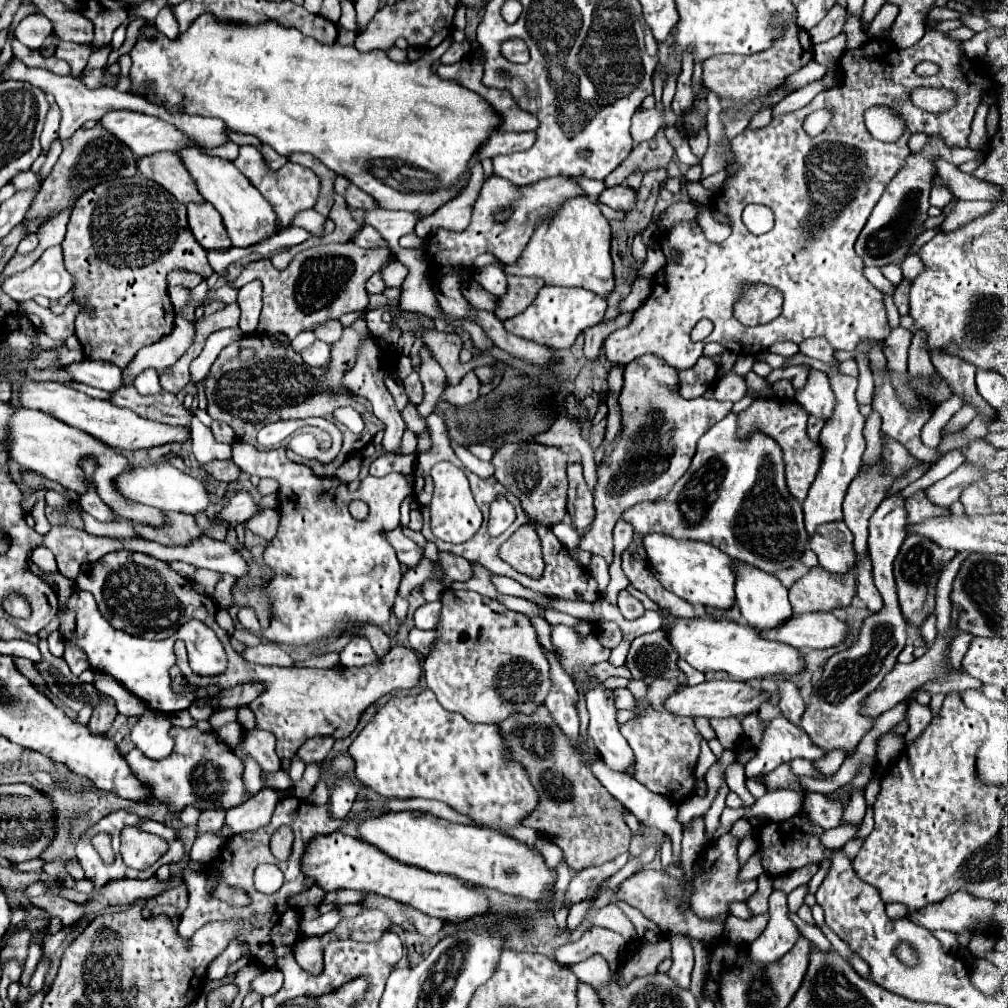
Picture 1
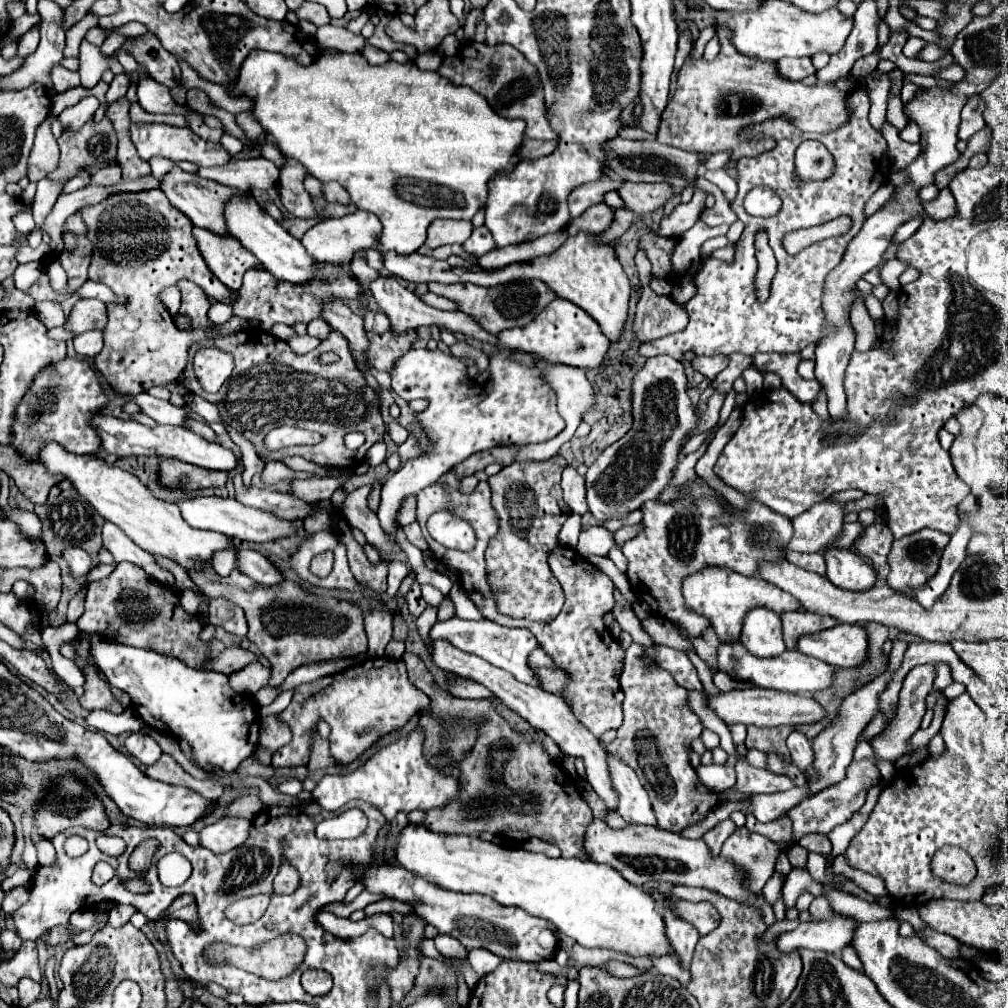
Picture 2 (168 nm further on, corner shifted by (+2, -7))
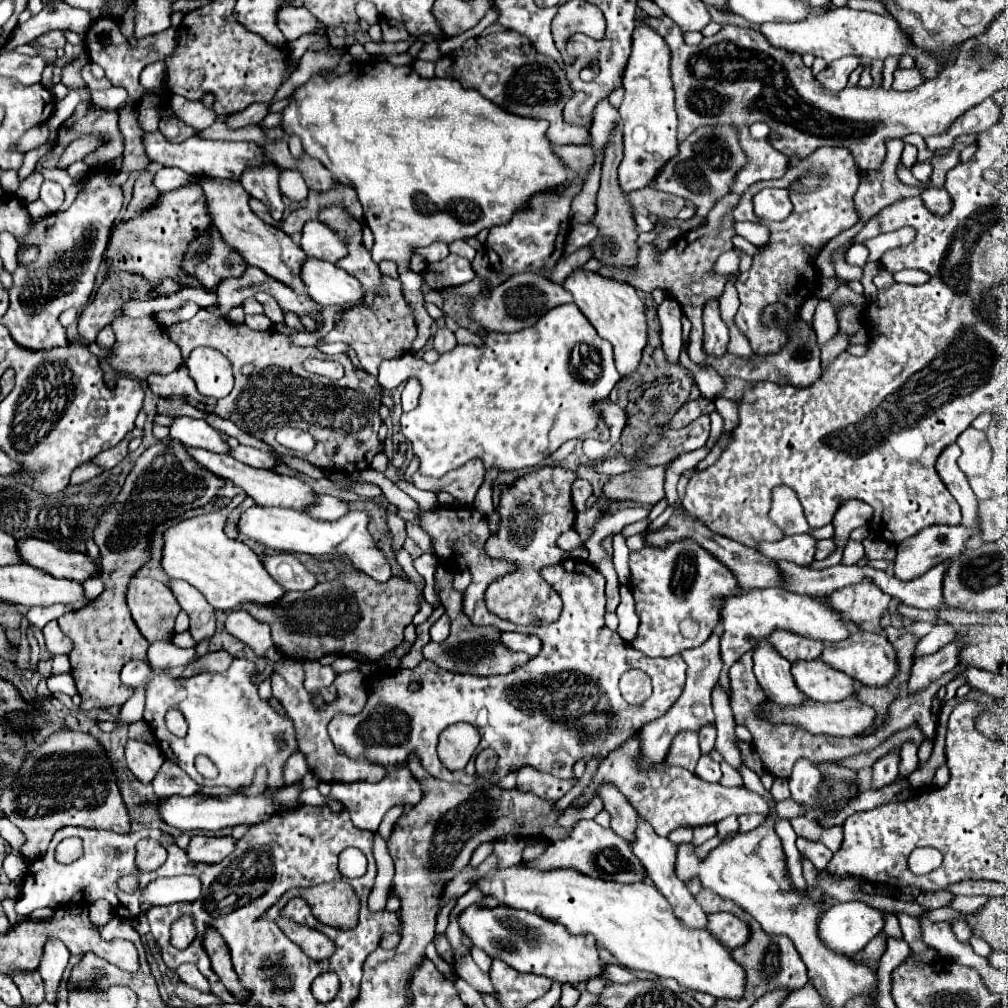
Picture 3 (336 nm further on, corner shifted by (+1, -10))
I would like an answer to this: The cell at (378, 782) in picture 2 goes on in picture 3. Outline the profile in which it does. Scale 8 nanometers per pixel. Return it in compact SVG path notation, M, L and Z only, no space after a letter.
M400 766L392 774L384 776L380 782L352 782L352 784L334 782L330 790L330 798L344 804L350 810L350 816L356 828L376 832L378 824L382 822L382 816L392 806L416 806L422 800L422 788L420 788L420 782L408 770L408 766Z

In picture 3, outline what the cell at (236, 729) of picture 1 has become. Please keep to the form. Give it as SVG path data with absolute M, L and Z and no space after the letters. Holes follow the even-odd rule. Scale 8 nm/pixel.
M132 660L126 662L120 680L130 688L144 686L146 692L146 710L144 720L150 726L152 734L156 736L158 744L166 744L172 754L174 762L198 784L202 786L228 786L228 788L242 788L252 782L254 770L258 766L268 766L270 778L266 786L282 786L282 766L296 750L296 736L294 736L294 724L290 718L278 716L268 702L260 700L258 688L252 684L252 674L256 672L256 664L248 660L234 660L232 666L222 674L198 674L192 678L176 678L170 676L162 668L154 668L144 660ZM170 708L176 708L182 712L182 716L188 722L188 734L184 738L174 736L164 722L164 716ZM196 756L208 756L216 768L218 778L210 780L196 772L194 760Z

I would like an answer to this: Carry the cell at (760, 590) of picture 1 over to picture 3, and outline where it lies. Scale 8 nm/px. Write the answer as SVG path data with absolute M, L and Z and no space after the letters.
M768 638L764 642L756 642L756 650L752 650L754 656L754 674L760 682L760 686L766 692L766 698L778 704L802 704L806 696L796 688L792 674L790 674L790 662L772 650L768 646Z

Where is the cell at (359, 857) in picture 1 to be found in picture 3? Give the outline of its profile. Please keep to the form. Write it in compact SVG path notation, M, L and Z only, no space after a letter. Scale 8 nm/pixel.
M472 904L458 914L458 926L464 936L470 938L472 946L484 950L490 958L498 958L518 972L532 972L558 980L562 984L586 982L600 974L600 958L592 936L572 936L562 924L540 918L526 910L514 910L508 906L486 908Z

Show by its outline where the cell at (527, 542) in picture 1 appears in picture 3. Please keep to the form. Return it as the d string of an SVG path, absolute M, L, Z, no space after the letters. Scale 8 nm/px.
M542 466L520 478L502 490L496 512L500 516L498 532L488 538L486 552L492 558L514 562L516 570L496 578L484 598L492 614L520 624L520 626L546 626L558 620L562 602L552 586L546 586L540 578L540 570L550 564L562 562L566 552L556 546L556 540L562 532L574 528L576 510L570 498L570 486L576 480L576 474L562 466Z

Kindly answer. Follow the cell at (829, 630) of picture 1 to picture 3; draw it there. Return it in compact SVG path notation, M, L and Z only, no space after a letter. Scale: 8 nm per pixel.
M858 630L856 634L852 634L852 638L846 638L844 642L834 642L832 646L824 646L820 660L866 686L882 686L896 674L896 654L886 636L872 634L866 630Z

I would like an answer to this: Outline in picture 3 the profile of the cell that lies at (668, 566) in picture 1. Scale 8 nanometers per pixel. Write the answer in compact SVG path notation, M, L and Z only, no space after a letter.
M740 588L736 594L716 598L716 600L722 602L720 622L724 626L724 632L720 636L720 656L722 656L724 668L722 668L722 674L720 674L720 684L724 686L726 692L730 690L728 668L744 652L754 648L756 638L766 638L776 628L786 628L786 630L792 630L796 634L816 638L816 640L822 640L822 642L838 642L838 640L844 640L844 638L850 636L846 624L830 606L826 606L826 604L814 600L814 598L808 598L808 596L792 594L784 588L762 588L762 590Z

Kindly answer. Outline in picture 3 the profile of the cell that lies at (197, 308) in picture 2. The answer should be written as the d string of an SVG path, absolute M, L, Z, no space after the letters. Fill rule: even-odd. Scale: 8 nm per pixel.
M200 308L192 320L176 322L168 330L168 336L180 346L182 356L188 356L196 346L212 346L220 352L224 352L226 358L230 358L234 368L234 390L222 398L206 398L200 396L196 390L194 380L188 376L186 364L182 364L176 372L166 376L152 374L148 378L150 390L162 398L170 400L184 400L192 404L194 408L200 408L204 412L214 412L222 418L232 420L240 430L264 440L266 444L276 448L276 432L282 426L292 426L292 414L294 414L294 428L310 430L310 434L316 440L316 448L304 456L310 464L324 468L326 472L358 472L370 468L372 458L380 452L378 442L378 428L382 426L382 418L378 414L382 402L382 390L378 386L376 376L366 374L364 370L356 370L346 354L334 354L326 356L318 348L298 348L288 342L284 334L278 330L266 330L256 332L250 330L246 324L230 324L226 318L216 316L208 308ZM306 358L334 358L344 366L344 378L330 380L322 376L308 374L302 366ZM252 364L254 372L250 376L242 374L242 366ZM356 442L362 442L358 448Z

